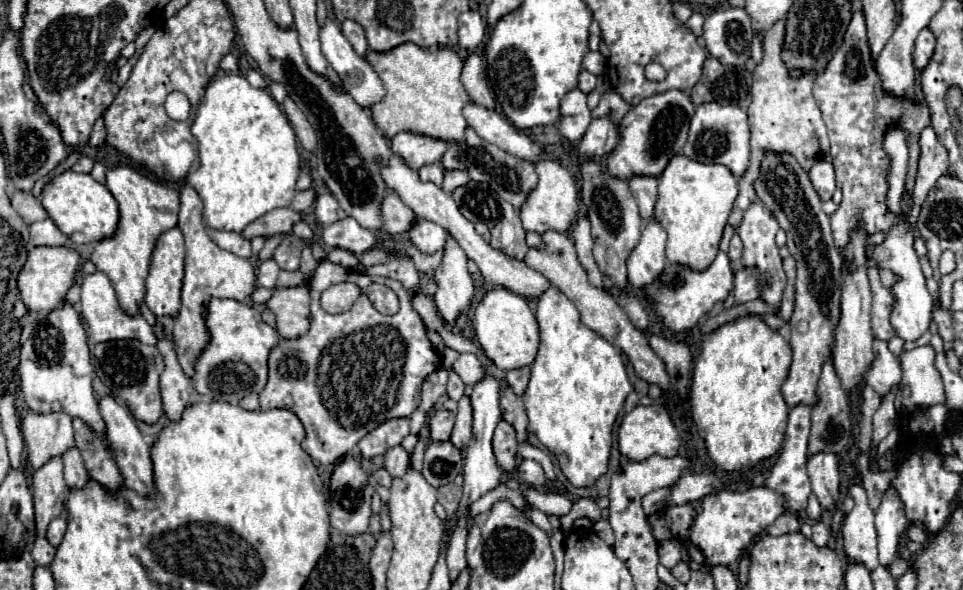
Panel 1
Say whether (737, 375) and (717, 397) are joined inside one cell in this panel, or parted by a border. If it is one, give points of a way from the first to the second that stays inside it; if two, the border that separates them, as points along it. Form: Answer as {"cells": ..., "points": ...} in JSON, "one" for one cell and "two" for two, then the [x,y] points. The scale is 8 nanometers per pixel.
{"cells":"one","points":[[726,384]]}

